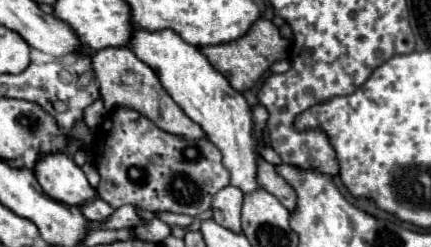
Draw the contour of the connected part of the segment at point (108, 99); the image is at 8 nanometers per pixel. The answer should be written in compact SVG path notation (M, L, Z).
M129 47L101 49L93 55L91 63L95 67L95 75L99 79L101 101L107 111L127 107L127 109L133 109L133 111L145 115L149 121L153 121L159 129L163 129L167 133L173 133L179 137L193 137L193 139L203 137L201 127L195 121L191 121L181 111L181 107L171 99L171 95L165 91L159 77L155 75L155 71L149 65L145 65L141 59L137 59Z

